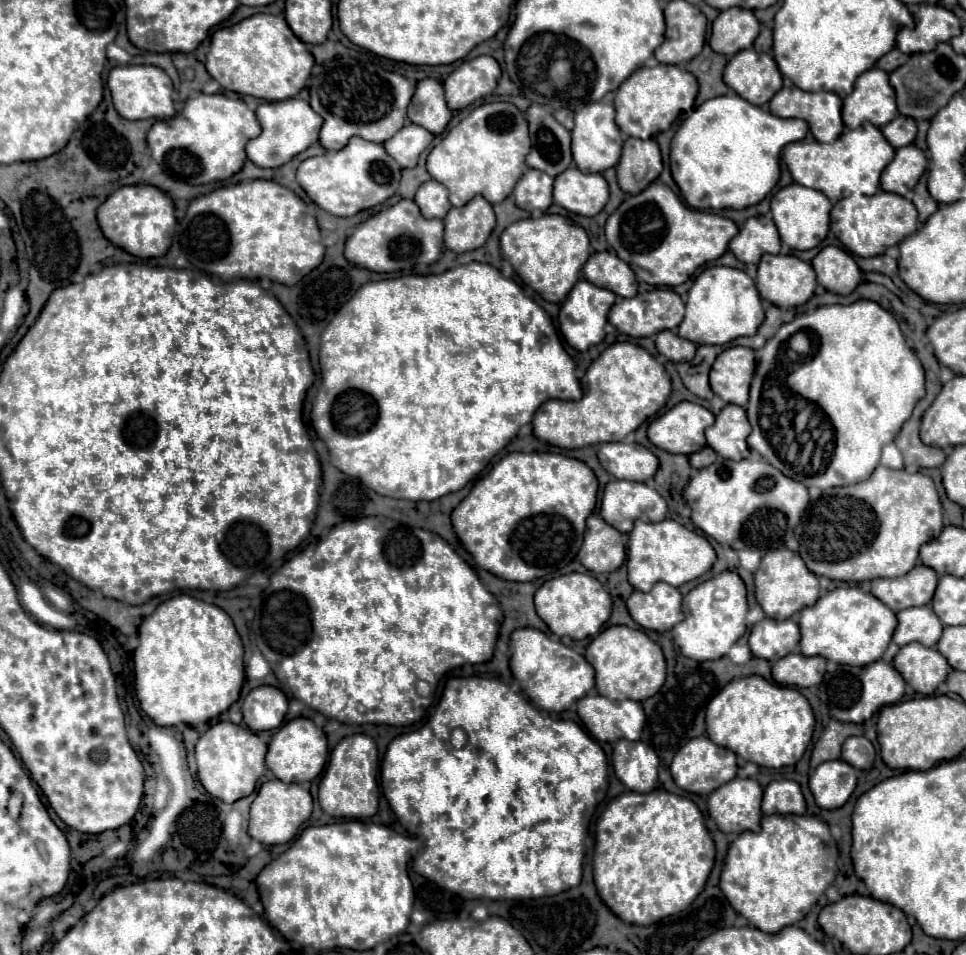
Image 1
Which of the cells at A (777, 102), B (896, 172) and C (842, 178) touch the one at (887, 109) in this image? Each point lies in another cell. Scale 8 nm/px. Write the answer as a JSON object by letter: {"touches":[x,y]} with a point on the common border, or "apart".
{"A":{"touches":[841,114]},"B":"apart","C":{"touches":[861,124]}}

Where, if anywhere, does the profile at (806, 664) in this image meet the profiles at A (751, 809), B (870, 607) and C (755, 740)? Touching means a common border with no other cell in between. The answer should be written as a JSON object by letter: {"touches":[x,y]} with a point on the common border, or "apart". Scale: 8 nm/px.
{"A":"apart","B":{"touches":[812,655]},"C":{"touches":[786,685]}}

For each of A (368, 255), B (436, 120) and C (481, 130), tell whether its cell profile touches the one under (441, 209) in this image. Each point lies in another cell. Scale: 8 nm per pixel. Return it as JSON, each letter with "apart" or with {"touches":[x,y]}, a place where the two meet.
{"A":{"touches":[423,215]},"B":"apart","C":{"touches":[445,188]}}

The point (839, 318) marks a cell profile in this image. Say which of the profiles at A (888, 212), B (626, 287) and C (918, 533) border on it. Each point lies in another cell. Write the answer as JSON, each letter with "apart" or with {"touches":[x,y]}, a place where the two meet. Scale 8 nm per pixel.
{"A":"apart","B":"apart","C":{"touches":[853,483]}}

